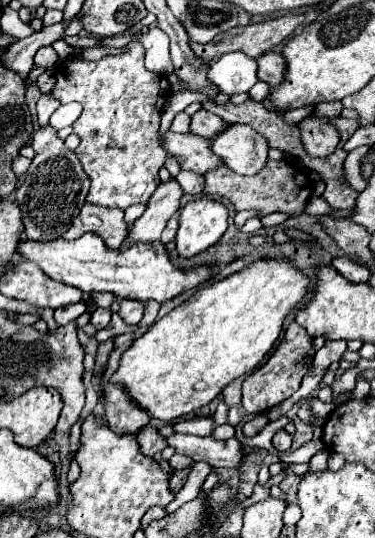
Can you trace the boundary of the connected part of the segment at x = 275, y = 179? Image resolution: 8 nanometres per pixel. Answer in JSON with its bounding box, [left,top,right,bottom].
[205,161,313,217]

